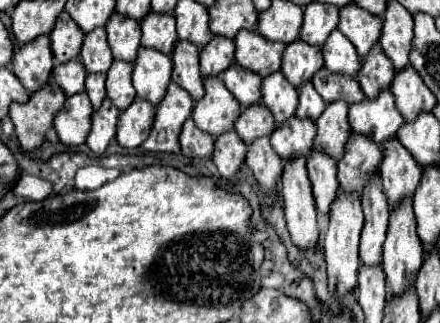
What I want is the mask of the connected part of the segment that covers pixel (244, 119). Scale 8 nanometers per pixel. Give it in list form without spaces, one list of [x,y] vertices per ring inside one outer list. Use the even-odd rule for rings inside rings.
[[[260,103],[242,109],[240,117],[238,117],[236,123],[234,123],[234,131],[240,135],[240,139],[242,139],[246,145],[252,143],[254,139],[262,137],[262,135],[272,135],[274,129],[276,129],[274,117],[272,117],[270,111],[268,111],[264,105],[260,105]]]

